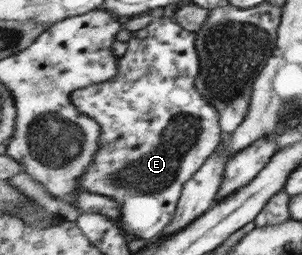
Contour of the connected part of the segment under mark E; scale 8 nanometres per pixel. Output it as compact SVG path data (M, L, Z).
M163 16L155 19L149 26L132 33L127 42L127 50L121 60L119 60L120 72L115 79L87 86L87 88L79 88L79 90L71 92L71 101L75 104L75 107L81 113L95 119L99 123L99 127L101 127L99 150L95 152L90 169L81 176L79 190L102 194L119 202L119 209L121 209L119 221L123 221L123 227L127 229L127 233L131 233L133 238L153 239L162 234L162 231L170 225L171 220L175 216L175 210L178 208L177 204L182 196L182 191L185 189L186 182L202 168L203 164L206 164L207 157L213 156L218 146L222 144L224 134L222 132L221 115L215 109L215 106L211 105L211 102L207 101L203 94L197 91L197 87L194 85L201 69L200 55L197 54L197 49L195 48L196 38L197 33L195 31L188 31L174 20L172 16Z

